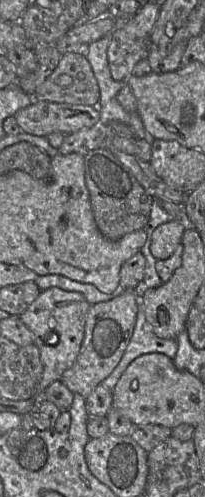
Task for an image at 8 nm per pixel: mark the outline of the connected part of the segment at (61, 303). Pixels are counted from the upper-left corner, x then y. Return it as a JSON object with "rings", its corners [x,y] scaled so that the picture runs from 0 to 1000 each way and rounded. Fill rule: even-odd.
{"rings":[[[249,577],[200,586],[156,612],[93,636],[166,674],[166,692],[195,706],[195,720],[215,740],[185,777],[185,795],[151,803],[205,801],[205,787],[254,769],[298,765],[312,746],[341,740],[376,724],[410,678],[434,620],[439,612],[395,590]],[[259,668],[288,674],[288,686],[268,694],[244,694],[224,688],[224,682]]]}

